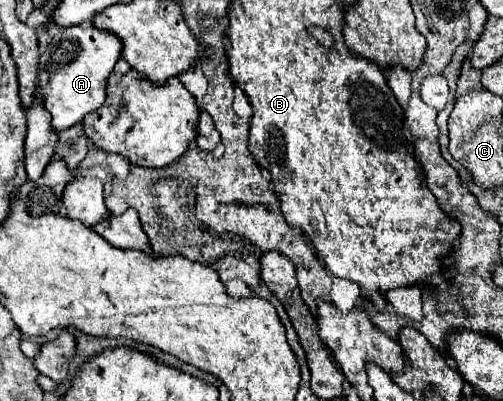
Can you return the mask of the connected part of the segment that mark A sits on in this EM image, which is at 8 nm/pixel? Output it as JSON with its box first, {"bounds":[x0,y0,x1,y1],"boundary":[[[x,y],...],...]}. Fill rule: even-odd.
{"bounds":[39,26,123,130],"boundary":[[[69,26],[59,40],[51,38],[47,50],[39,56],[39,94],[51,114],[55,130],[71,128],[81,122],[85,114],[97,110],[105,100],[107,78],[111,76],[117,60],[121,58],[123,42],[107,30],[91,26]]]}

